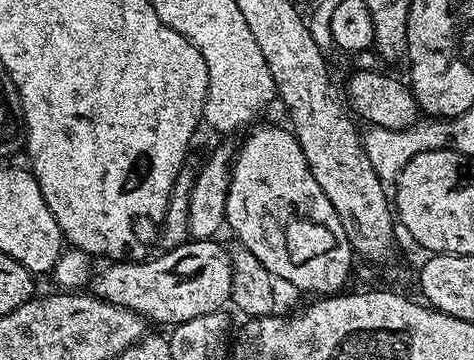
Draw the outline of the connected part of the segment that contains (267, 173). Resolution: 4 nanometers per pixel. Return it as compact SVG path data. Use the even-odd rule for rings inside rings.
M261 126L242 146L236 151L229 175L229 191L227 192L227 212L225 220L228 229L233 229L233 234L237 237L236 241L240 245L247 248L247 252L251 252L251 256L255 256L255 260L259 260L259 264L263 264L263 268L267 268L267 272L273 274L274 279L290 282L297 290L306 290L309 294L317 294L313 296L332 296L342 293L346 289L345 281L349 278L349 273L353 270L353 261L355 255L347 232L343 232L343 220L339 216L339 212L335 212L335 204L331 204L331 200L327 200L323 188L319 188L319 183L315 181L315 176L311 176L307 160L303 156L303 148L299 144L299 140L293 134L292 129L281 126Z

